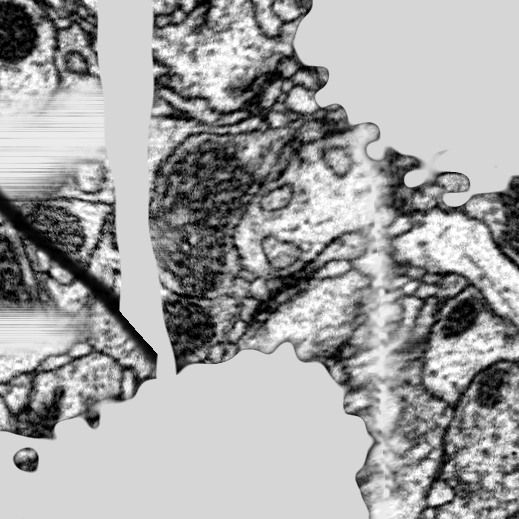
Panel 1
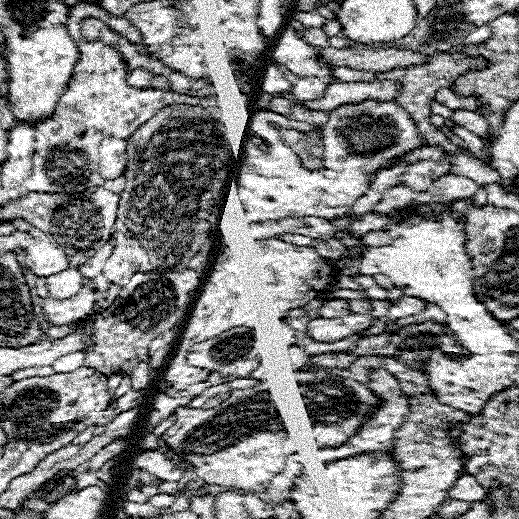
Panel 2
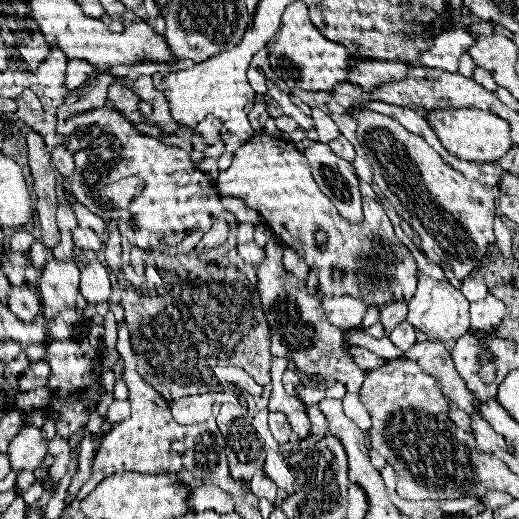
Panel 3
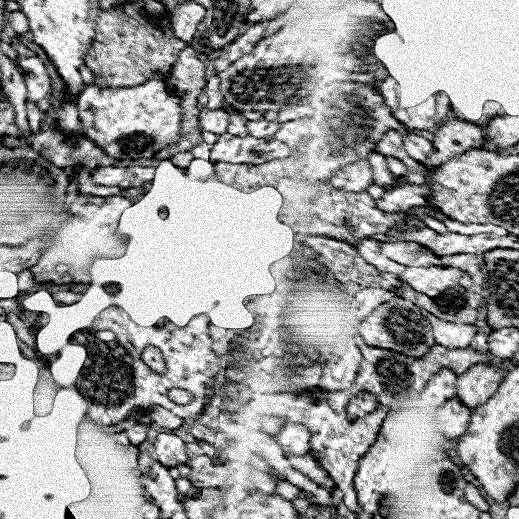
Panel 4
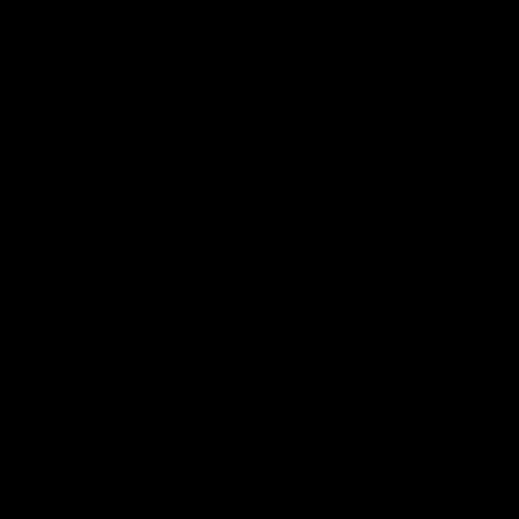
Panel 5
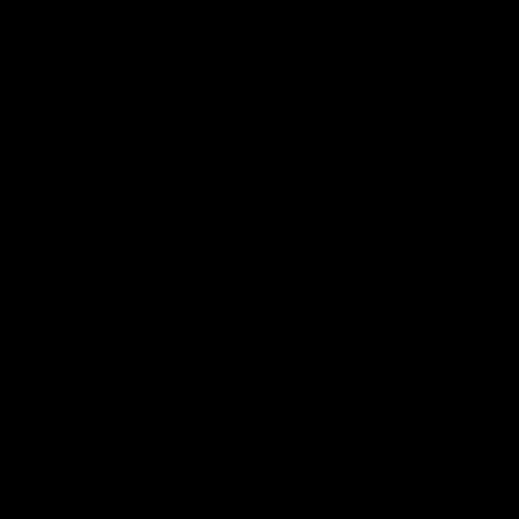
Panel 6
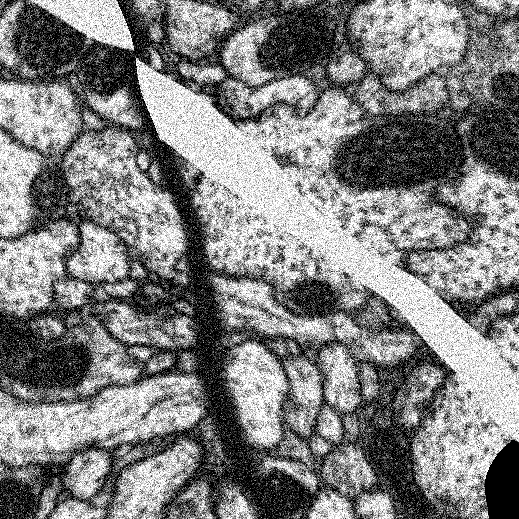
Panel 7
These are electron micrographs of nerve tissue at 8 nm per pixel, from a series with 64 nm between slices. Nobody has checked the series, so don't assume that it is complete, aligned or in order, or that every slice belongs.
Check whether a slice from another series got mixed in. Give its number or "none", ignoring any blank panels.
7

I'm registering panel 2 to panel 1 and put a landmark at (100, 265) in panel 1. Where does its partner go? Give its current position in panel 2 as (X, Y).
(116, 255)

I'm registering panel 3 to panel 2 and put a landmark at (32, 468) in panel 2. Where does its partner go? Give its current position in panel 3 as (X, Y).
(495, 458)

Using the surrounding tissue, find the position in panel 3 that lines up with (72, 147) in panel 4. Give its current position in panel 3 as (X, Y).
(263, 29)

